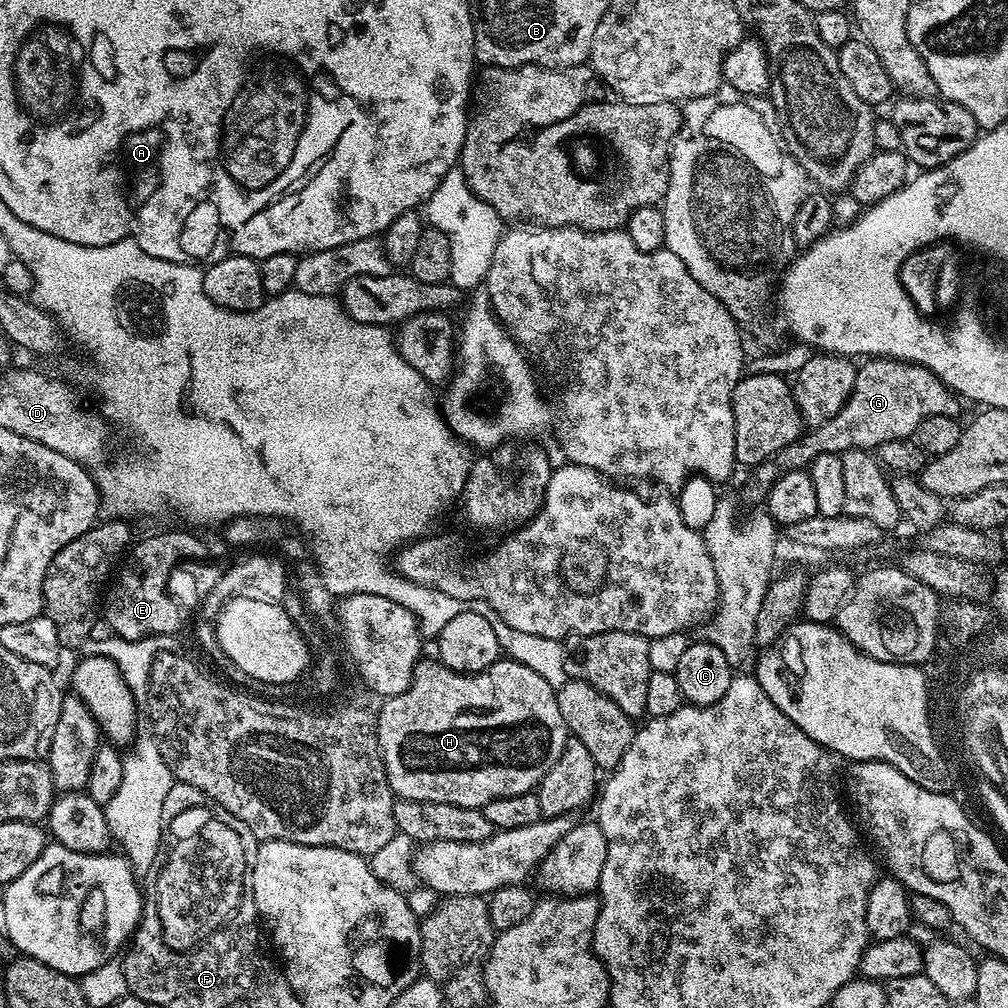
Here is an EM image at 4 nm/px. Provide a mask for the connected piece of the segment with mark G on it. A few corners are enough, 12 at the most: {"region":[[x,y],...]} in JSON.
{"region":[[865,359],[842,410],[755,465],[759,505],[818,454],[915,437],[956,393],[920,364]]}

